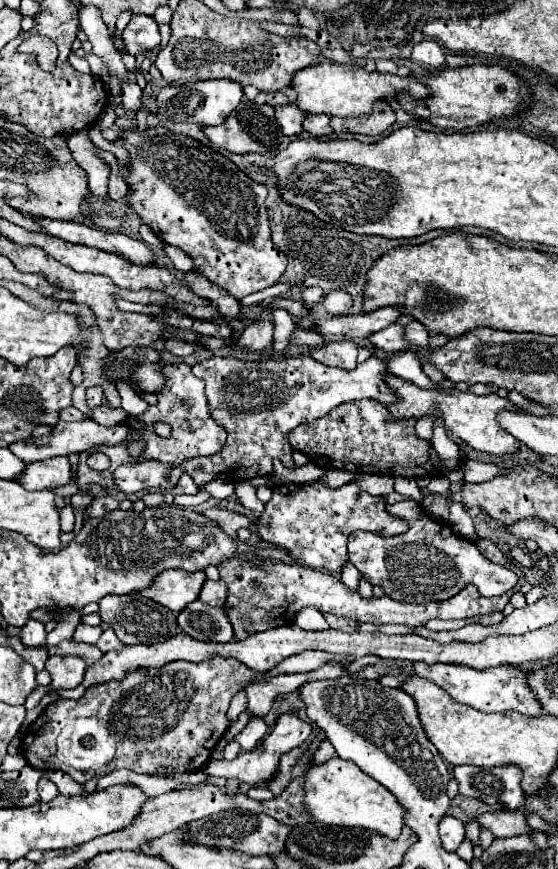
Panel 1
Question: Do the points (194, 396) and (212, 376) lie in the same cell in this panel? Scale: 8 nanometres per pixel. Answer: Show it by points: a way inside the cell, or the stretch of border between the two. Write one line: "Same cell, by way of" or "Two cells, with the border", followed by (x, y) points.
Two cells, with the border (226, 441), (227, 431), (212, 419), (209, 412), (208, 400), (205, 396), (205, 383), (192, 373), (191, 367)

